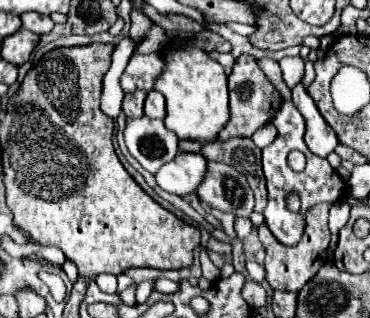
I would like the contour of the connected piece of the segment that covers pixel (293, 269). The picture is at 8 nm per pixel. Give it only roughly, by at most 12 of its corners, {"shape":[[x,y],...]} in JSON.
{"shape":[[328,204],[310,208],[296,246],[258,226],[266,280],[298,292],[326,262]]}

